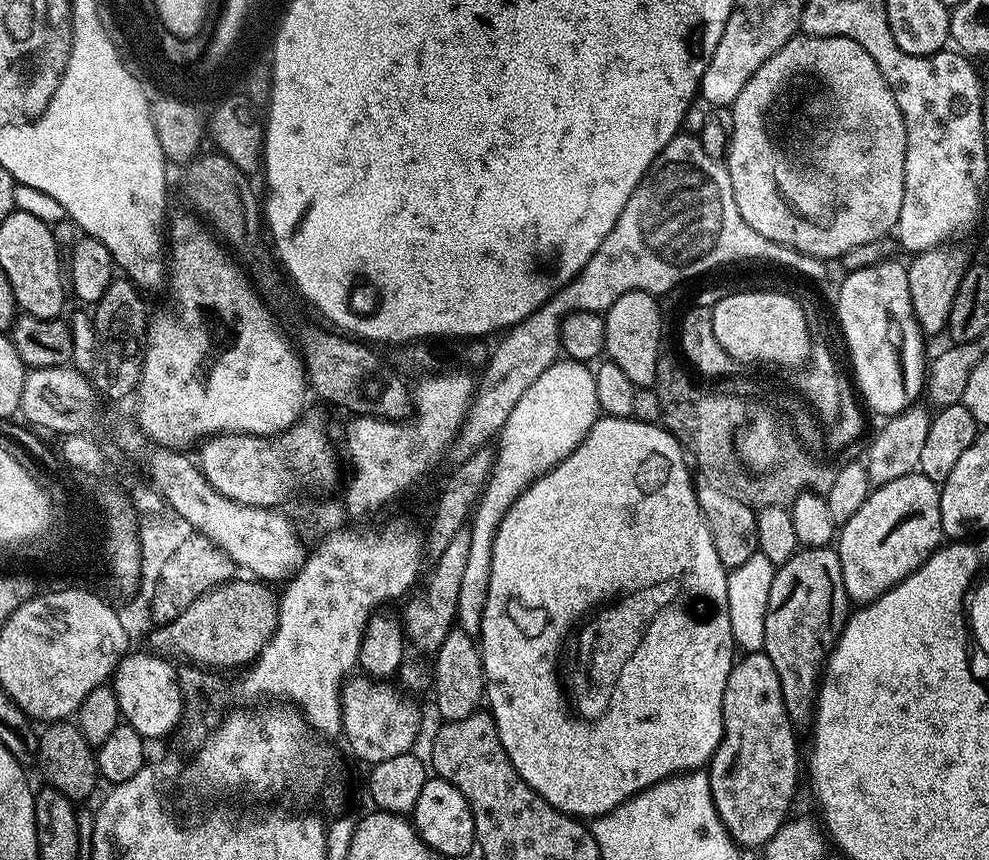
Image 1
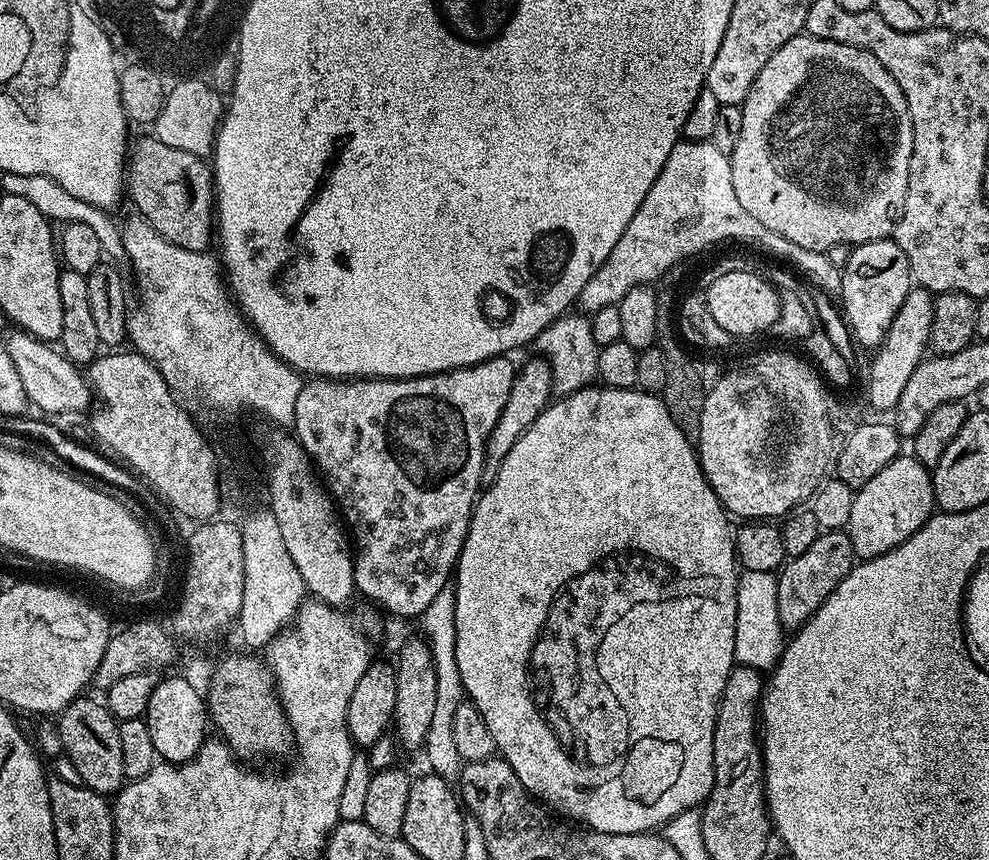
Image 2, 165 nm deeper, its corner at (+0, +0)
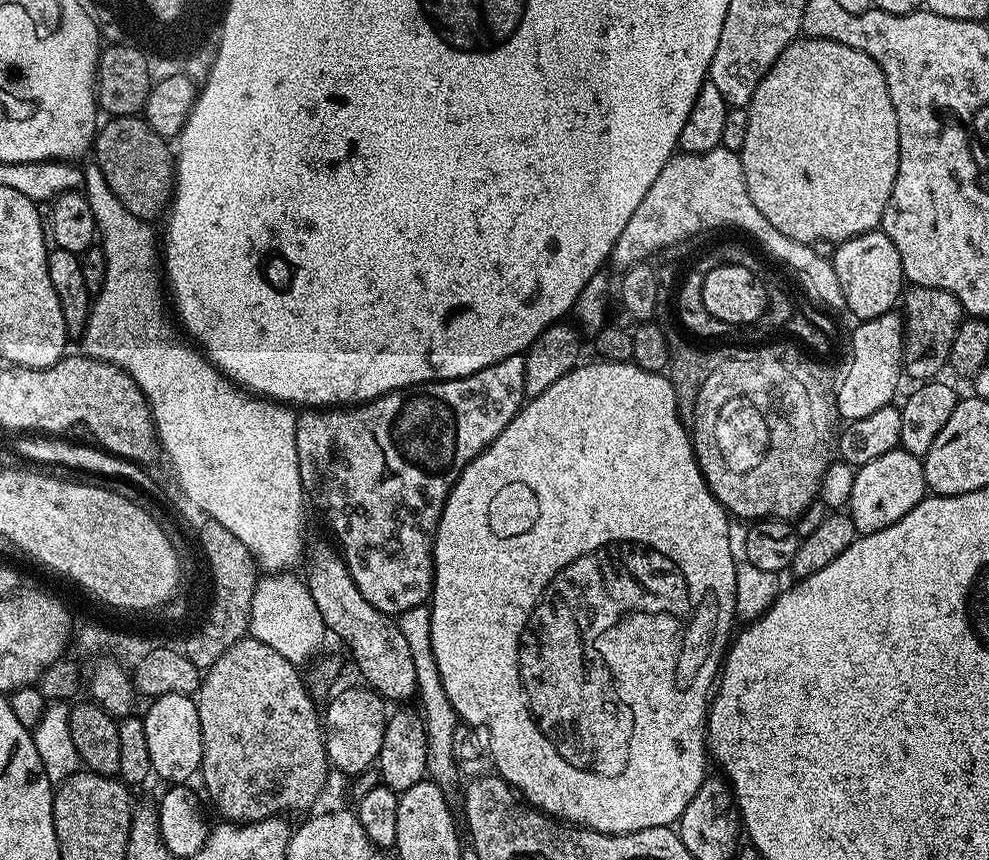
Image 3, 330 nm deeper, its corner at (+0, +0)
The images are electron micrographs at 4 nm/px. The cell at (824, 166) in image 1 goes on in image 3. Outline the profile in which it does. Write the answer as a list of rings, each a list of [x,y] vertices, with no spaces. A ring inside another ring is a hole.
[[[797,38],[789,44],[788,49],[779,56],[774,66],[762,78],[758,90],[754,90],[747,110],[746,142],[742,142],[742,150],[738,155],[742,162],[746,190],[754,206],[758,206],[762,218],[766,218],[766,222],[770,222],[774,230],[786,234],[786,238],[796,240],[799,244],[812,244],[819,239],[830,239],[835,242],[848,240],[851,236],[859,236],[861,232],[873,231],[881,223],[884,209],[888,207],[892,198],[900,147],[898,146],[898,120],[894,114],[894,102],[890,102],[890,90],[886,86],[886,78],[878,62],[874,62],[874,58],[862,54],[862,50],[842,46],[842,42]]]

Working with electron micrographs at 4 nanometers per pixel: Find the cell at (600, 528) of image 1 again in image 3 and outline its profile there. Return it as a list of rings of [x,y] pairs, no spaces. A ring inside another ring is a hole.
[[[607,358],[597,359],[597,364],[584,364],[585,362],[577,363],[576,367],[570,369],[568,373],[562,378],[558,378],[558,382],[554,382],[554,386],[546,386],[546,390],[542,390],[542,394],[531,397],[521,407],[520,411],[516,413],[515,418],[505,426],[500,434],[492,439],[492,443],[485,447],[483,452],[477,453],[472,460],[467,461],[459,469],[458,475],[453,483],[453,486],[448,491],[448,496],[444,499],[444,508],[440,511],[440,518],[436,522],[436,531],[434,533],[434,543],[432,545],[432,567],[434,575],[432,577],[432,591],[430,593],[430,638],[432,639],[432,653],[434,654],[434,662],[438,666],[438,674],[442,678],[442,686],[446,692],[446,698],[450,700],[457,717],[463,723],[469,726],[479,726],[486,733],[486,743],[488,745],[488,755],[490,757],[490,764],[498,773],[500,779],[505,780],[516,789],[517,793],[527,803],[531,804],[537,810],[543,810],[547,815],[553,818],[559,818],[561,821],[567,822],[572,826],[587,826],[597,832],[606,832],[609,834],[623,834],[625,832],[637,832],[638,830],[646,830],[647,828],[667,828],[675,825],[679,821],[682,810],[686,810],[686,806],[690,806],[690,798],[694,798],[694,794],[698,794],[698,786],[702,786],[706,779],[704,773],[704,756],[706,760],[706,721],[710,711],[710,697],[714,692],[714,685],[718,680],[718,673],[722,667],[722,661],[726,655],[726,649],[730,644],[730,637],[733,635],[734,627],[732,628],[732,619],[737,619],[738,613],[736,611],[736,566],[737,561],[732,560],[732,536],[728,533],[728,520],[730,521],[729,513],[716,501],[716,493],[710,491],[708,483],[704,481],[704,476],[700,473],[700,464],[696,461],[696,453],[692,446],[689,429],[683,420],[680,419],[679,410],[676,408],[675,390],[667,375],[658,372],[647,372],[646,369],[638,367],[636,364],[628,360],[614,360]],[[589,444],[589,451],[584,456],[584,447]],[[596,452],[598,454],[614,454],[608,460],[614,460],[616,454],[626,454],[630,460],[636,460],[636,468],[630,470],[630,484],[628,484],[628,506],[626,508],[626,518],[638,518],[638,504],[646,502],[646,510],[642,512],[644,520],[610,520],[614,524],[614,528],[618,526],[616,532],[612,532],[612,538],[602,544],[592,548],[594,544],[590,542],[586,546],[586,542],[578,540],[578,530],[582,532],[582,526],[586,526],[582,520],[596,520],[596,508],[592,508],[592,504],[596,502],[596,490],[592,490],[592,480],[596,478],[596,470],[584,470],[584,460],[586,464],[596,466]],[[638,486],[642,486],[644,494],[642,498],[638,498]],[[620,526],[628,526],[628,528],[620,528]],[[729,635],[729,636],[728,636]],[[481,724],[481,725],[480,725]],[[484,728],[485,729],[484,729]],[[488,731],[488,736],[487,732]],[[497,768],[497,769],[496,769]]]

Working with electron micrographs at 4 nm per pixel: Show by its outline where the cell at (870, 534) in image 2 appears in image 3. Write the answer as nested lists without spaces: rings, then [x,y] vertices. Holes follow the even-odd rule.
[[[896,447],[880,457],[874,458],[856,468],[854,490],[846,505],[847,515],[852,517],[857,533],[867,534],[890,526],[914,510],[926,495],[924,465],[921,457]]]

